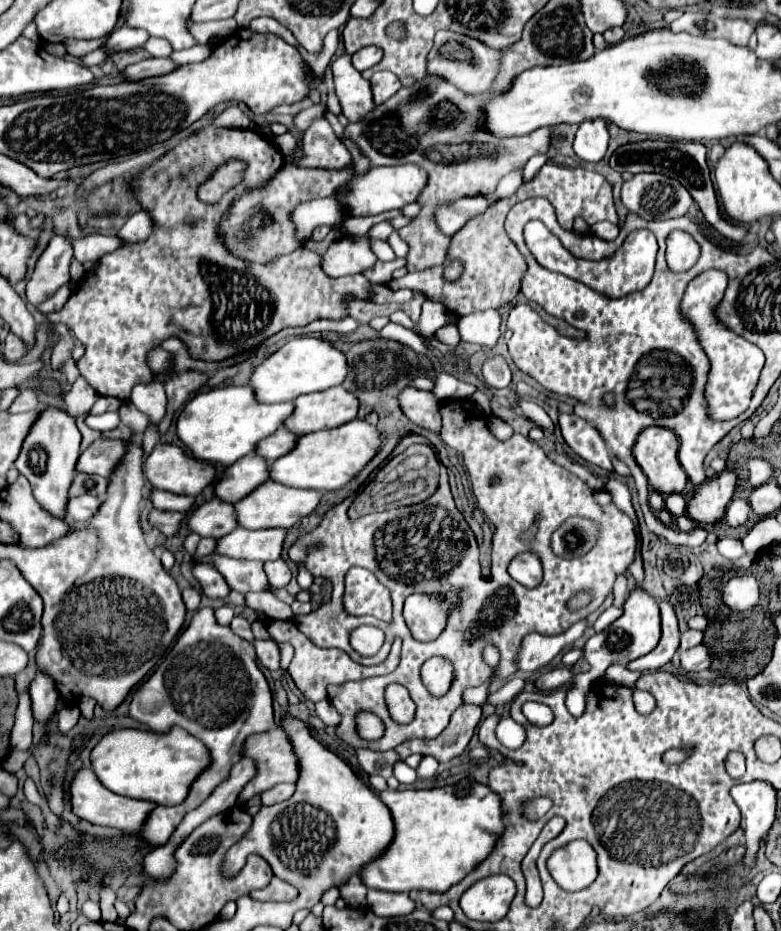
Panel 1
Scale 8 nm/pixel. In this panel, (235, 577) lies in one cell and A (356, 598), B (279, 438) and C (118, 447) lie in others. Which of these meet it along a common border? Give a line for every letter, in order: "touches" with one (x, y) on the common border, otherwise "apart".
A: apart
B: apart
C: apart

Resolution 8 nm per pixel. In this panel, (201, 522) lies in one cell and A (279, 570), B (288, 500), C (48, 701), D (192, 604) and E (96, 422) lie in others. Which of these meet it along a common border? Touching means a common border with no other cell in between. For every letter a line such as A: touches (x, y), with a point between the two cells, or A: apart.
A: apart
B: touches (236, 515)
C: apart
D: apart
E: apart

